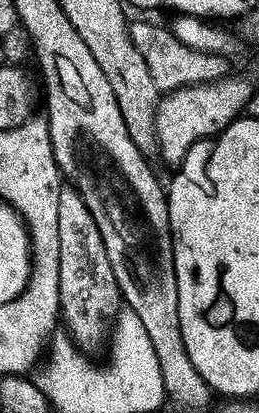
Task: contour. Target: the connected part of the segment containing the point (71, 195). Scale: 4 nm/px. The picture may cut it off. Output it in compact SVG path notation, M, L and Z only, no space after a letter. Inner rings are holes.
M65 184L61 188L61 196L57 200L57 236L61 240L59 308L62 325L67 325L66 333L80 350L92 352L91 350L99 350L102 346L104 349L115 315L121 309L121 295L115 273L109 264L109 256L105 256L105 244L101 240L97 220L93 220L93 212L89 212L85 200L71 184Z

